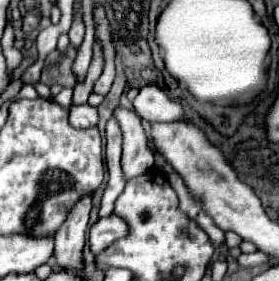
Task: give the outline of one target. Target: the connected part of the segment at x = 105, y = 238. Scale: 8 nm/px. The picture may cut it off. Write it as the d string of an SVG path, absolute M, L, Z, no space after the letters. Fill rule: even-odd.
M111 214L107 218L99 218L89 232L89 244L91 244L91 252L93 254L101 254L103 250L107 250L109 246L113 246L117 240L125 238L129 234L129 226L127 222L123 222L123 218Z

